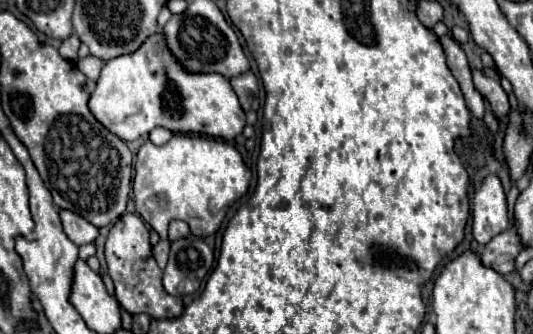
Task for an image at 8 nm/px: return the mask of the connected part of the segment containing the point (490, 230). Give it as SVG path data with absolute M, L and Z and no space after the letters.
M488 175L472 199L472 235L486 245L494 235L508 229L506 195L496 175Z

